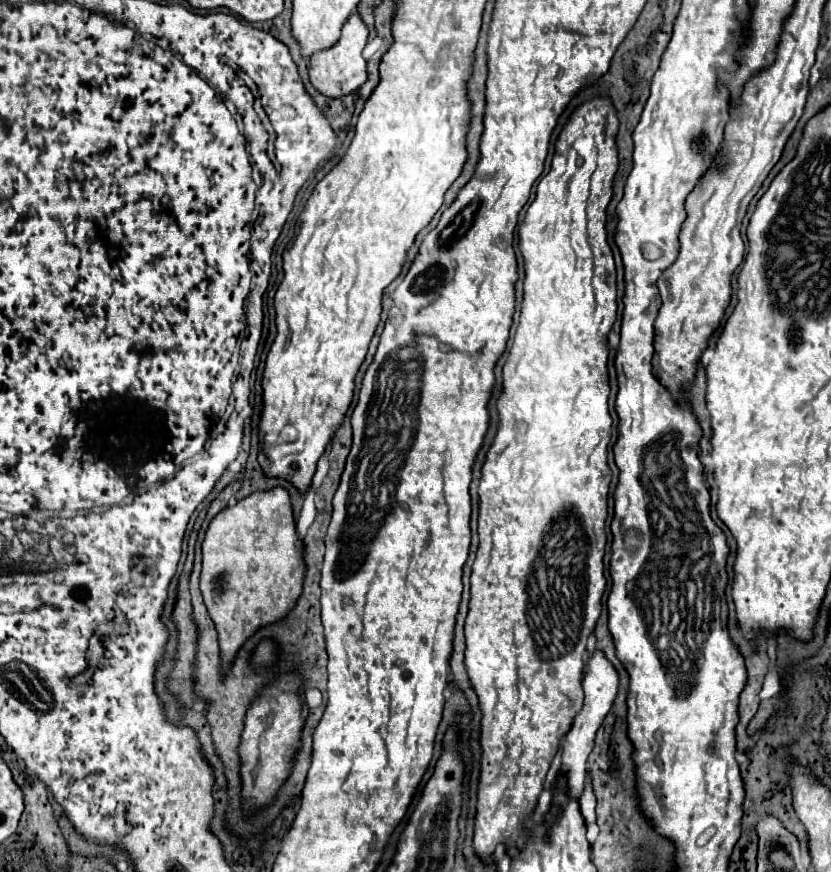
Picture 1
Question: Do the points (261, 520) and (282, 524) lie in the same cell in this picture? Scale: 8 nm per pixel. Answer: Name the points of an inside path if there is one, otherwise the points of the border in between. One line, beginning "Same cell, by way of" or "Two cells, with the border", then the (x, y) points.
Same cell, by way of (271, 524)

